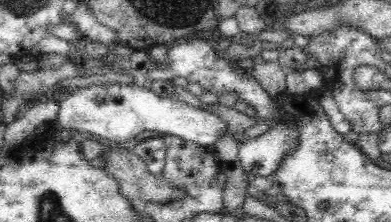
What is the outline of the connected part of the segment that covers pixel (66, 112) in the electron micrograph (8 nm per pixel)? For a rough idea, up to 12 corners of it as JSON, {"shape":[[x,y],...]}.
{"shape":[[148,86],[78,87],[54,122],[125,147],[146,130],[209,149],[220,116]]}

